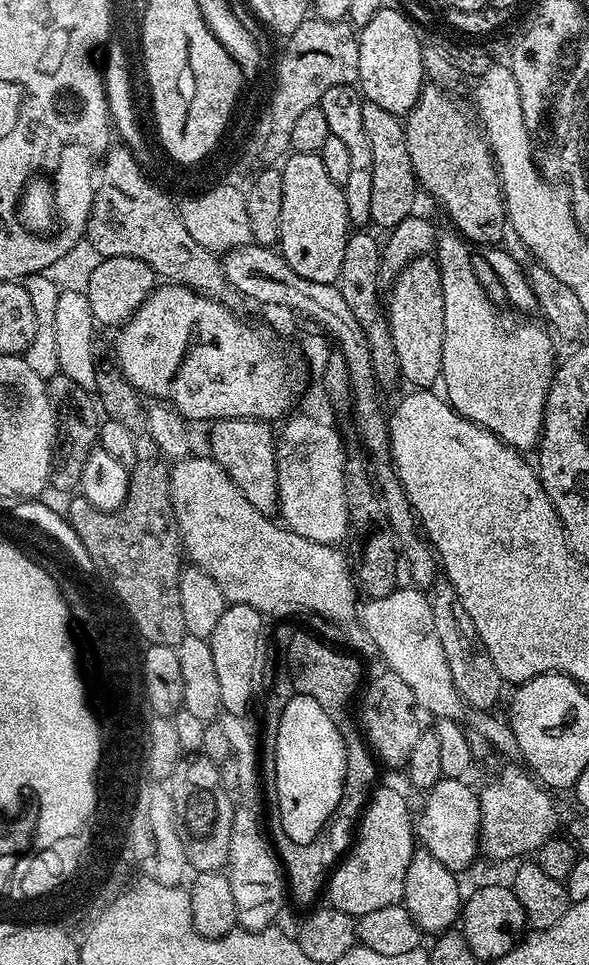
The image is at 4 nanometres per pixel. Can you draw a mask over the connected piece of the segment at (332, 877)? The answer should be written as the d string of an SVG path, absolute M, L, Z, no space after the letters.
M377 787L364 805L354 843L329 875L327 903L357 918L370 914L370 910L401 903L406 866L410 866L410 858L416 851L418 836L414 831L414 812L408 809L407 798L396 788Z

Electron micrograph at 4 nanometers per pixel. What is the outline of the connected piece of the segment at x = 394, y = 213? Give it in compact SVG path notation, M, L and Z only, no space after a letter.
M365 103L362 106L362 127L366 130L366 138L370 141L370 154L374 157L372 163L372 177L370 183L374 187L370 190L370 221L373 225L384 230L395 228L408 216L413 215L418 193L418 181L414 174L414 166L410 162L410 150L406 150L406 134L404 133L404 120L390 114L390 110L382 110L382 106Z

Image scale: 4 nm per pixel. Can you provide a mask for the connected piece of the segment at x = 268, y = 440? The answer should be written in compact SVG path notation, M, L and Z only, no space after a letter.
M218 420L209 428L212 429L208 432L207 451L211 459L222 466L222 470L226 470L234 486L242 490L242 498L246 498L246 502L250 502L254 510L265 514L279 513L277 437L273 425L263 420Z

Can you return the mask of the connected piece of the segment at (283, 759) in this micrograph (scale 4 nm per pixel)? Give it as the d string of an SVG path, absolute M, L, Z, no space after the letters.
M292 696L281 712L277 728L277 806L282 830L290 842L310 844L328 824L342 797L346 750L330 714L308 696Z

